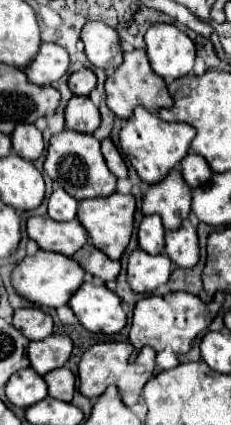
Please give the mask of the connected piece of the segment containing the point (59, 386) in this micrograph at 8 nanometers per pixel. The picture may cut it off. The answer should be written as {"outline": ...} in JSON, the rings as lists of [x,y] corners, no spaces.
{"outline":[[[59,367],[55,371],[49,371],[43,377],[49,385],[49,395],[61,401],[71,401],[75,393],[75,375],[69,367]]]}

